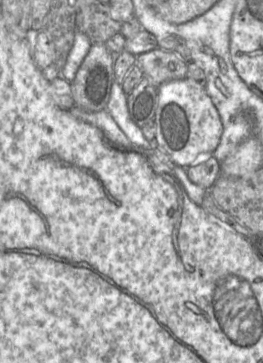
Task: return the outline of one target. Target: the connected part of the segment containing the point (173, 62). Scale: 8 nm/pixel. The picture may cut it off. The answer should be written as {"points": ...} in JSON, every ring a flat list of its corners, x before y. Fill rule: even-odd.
{"points":[[153,49,136,57,137,65,156,87,171,80,187,77,188,64,175,52]]}

